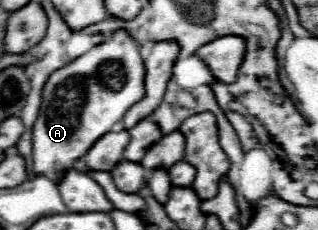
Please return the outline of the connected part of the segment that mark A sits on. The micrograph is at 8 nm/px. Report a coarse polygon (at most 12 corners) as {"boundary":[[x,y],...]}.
{"boundary":[[115,30],[55,70],[33,170],[59,182],[145,94],[135,38]]}

